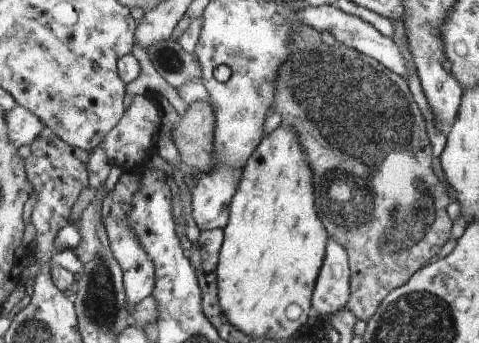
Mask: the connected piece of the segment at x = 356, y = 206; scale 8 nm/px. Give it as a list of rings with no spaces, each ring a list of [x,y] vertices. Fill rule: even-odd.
[[[338,42],[333,46],[324,45],[321,49],[315,50],[294,49],[293,56],[281,68],[281,74],[277,80],[277,94],[273,111],[281,112],[282,124],[293,126],[301,136],[300,142],[303,144],[305,152],[309,154],[309,162],[311,162],[313,174],[315,174],[317,187],[315,196],[317,196],[319,214],[327,226],[331,238],[335,242],[340,242],[341,246],[346,247],[350,258],[353,278],[352,297],[349,299],[346,309],[351,310],[359,320],[368,322],[380,309],[385,298],[396,288],[407,284],[409,279],[413,278],[414,273],[429,264],[427,262],[431,262],[431,258],[435,258],[443,245],[447,244],[447,240],[451,238],[451,228],[453,228],[453,222],[449,218],[451,198],[449,198],[449,192],[445,188],[445,178],[441,178],[441,174],[437,174],[437,170],[431,168],[433,148],[431,148],[431,142],[429,142],[429,136],[425,130],[425,118],[411,96],[407,80],[403,77],[399,78],[399,74],[387,70],[387,67],[377,59]]]

